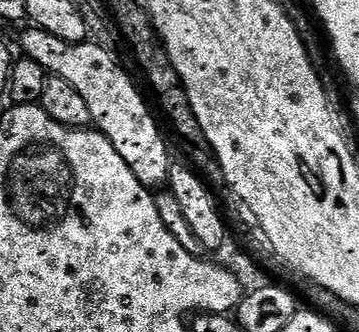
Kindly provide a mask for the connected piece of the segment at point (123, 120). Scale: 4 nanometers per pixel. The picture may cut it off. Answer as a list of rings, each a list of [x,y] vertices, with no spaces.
[[[29,27],[22,35],[21,49],[20,52],[39,63],[46,74],[67,79],[67,83],[71,83],[71,87],[83,95],[97,132],[109,140],[119,155],[123,155],[123,163],[135,171],[135,179],[139,179],[139,183],[153,191],[168,182],[171,160],[169,161],[169,149],[165,146],[165,137],[161,134],[144,95],[137,90],[128,71],[112,57],[114,54],[110,50],[90,39],[64,41],[36,27]]]

